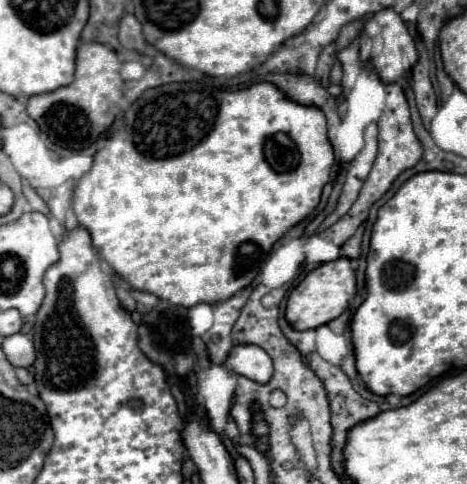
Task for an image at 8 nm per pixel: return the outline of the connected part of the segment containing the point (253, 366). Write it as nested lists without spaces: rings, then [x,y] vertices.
[[[235,346],[229,354],[227,366],[241,376],[247,376],[259,384],[267,384],[273,374],[273,362],[259,346]]]

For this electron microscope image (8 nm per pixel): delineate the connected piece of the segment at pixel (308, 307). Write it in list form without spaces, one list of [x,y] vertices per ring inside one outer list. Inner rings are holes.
[[[339,258],[327,264],[319,264],[315,270],[311,270],[289,294],[287,298],[287,308],[285,308],[285,318],[289,326],[295,330],[307,330],[307,328],[317,328],[333,318],[341,316],[349,300],[353,298],[357,286],[355,286],[355,272],[349,264],[347,258]]]

